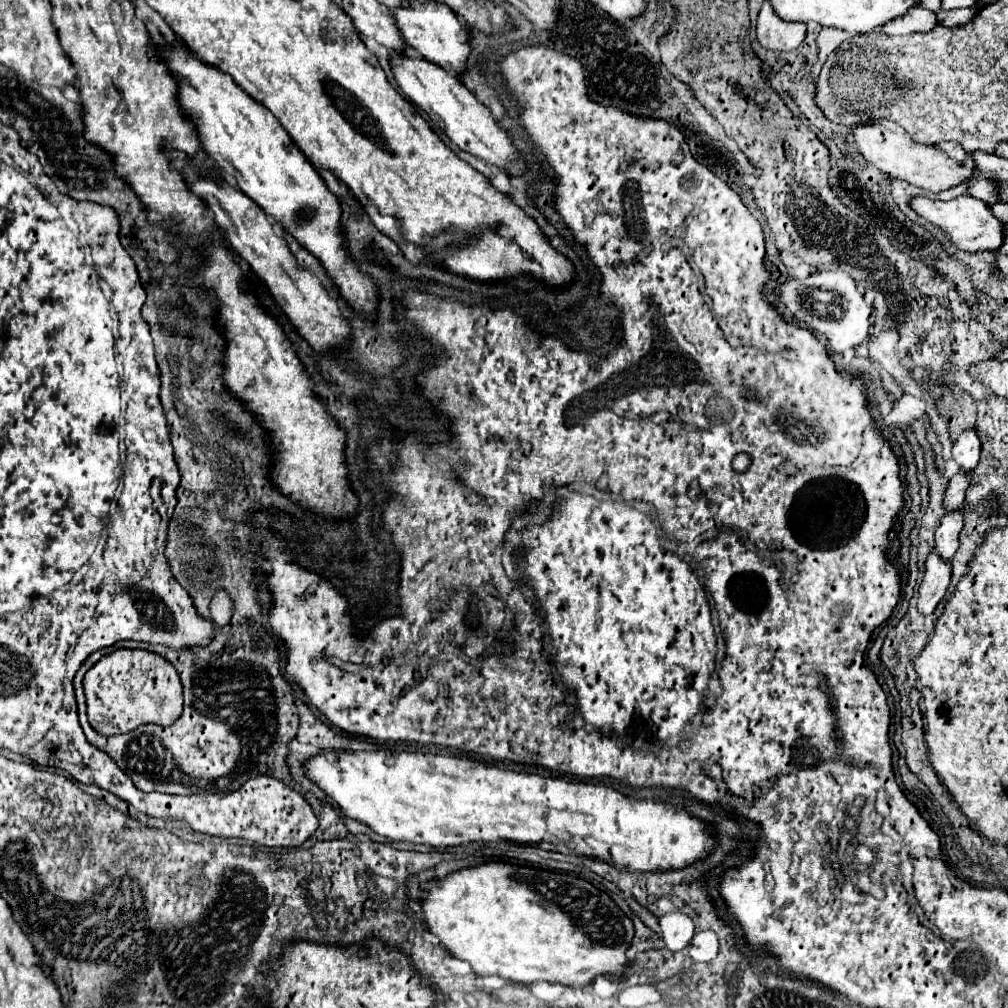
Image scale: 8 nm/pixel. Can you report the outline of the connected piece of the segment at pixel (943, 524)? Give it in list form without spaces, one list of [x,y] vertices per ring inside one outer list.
[[[956,510],[956,512],[948,512],[942,516],[940,520],[940,526],[934,534],[936,538],[936,554],[942,558],[942,560],[952,560],[956,548],[958,548],[958,534],[964,526],[964,520],[962,520],[962,512]]]

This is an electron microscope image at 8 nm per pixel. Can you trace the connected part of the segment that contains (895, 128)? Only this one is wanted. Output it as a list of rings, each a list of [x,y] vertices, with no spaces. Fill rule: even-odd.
[[[876,120],[876,122],[866,122],[860,126],[854,126],[852,136],[854,136],[854,144],[858,146],[860,156],[868,164],[876,166],[880,172],[886,172],[894,178],[906,180],[906,182],[926,188],[930,192],[942,192],[950,186],[966,182],[974,174],[964,164],[958,164],[956,160],[942,154],[936,146],[926,146],[926,144],[914,142],[904,128],[900,128],[898,124],[894,124],[890,120]]]

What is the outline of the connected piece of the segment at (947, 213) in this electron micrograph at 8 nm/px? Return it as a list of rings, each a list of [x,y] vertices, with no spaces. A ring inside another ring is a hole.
[[[914,196],[910,200],[910,208],[922,216],[924,220],[928,220],[930,224],[934,224],[936,228],[940,228],[946,238],[954,244],[956,250],[964,250],[964,252],[984,252],[984,250],[998,250],[1002,246],[1002,224],[1000,220],[996,220],[992,216],[992,212],[988,210],[988,206],[982,200],[976,200],[972,196],[958,196],[950,202],[942,202],[942,200],[930,200],[926,196]]]

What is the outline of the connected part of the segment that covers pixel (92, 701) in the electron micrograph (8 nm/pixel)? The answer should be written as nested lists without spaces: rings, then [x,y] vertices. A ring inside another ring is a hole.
[[[120,648],[102,656],[84,674],[82,686],[86,694],[88,722],[104,736],[126,734],[150,722],[166,726],[182,714],[182,682],[176,668],[168,664],[164,656],[148,650]]]

